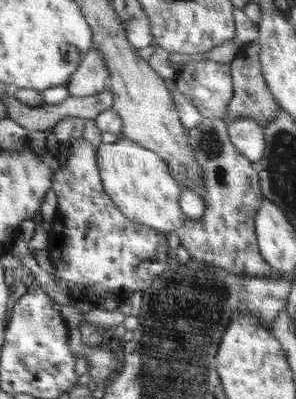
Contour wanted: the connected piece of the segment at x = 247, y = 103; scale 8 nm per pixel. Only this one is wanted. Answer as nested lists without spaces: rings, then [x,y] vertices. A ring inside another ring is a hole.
[[[257,46],[245,47],[245,50],[242,61],[230,64],[233,96],[223,121],[229,127],[233,120],[250,117],[265,127],[275,117],[279,106],[263,79]]]

